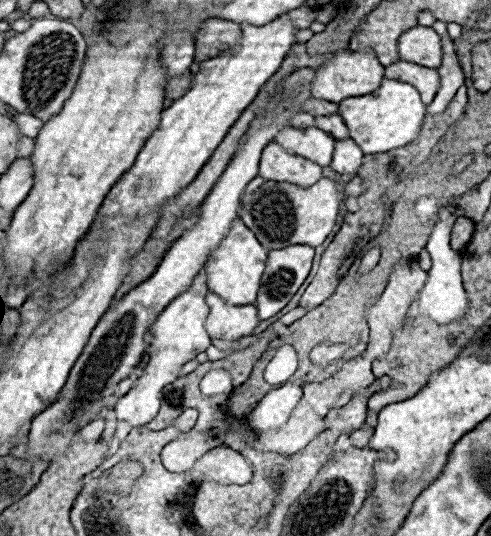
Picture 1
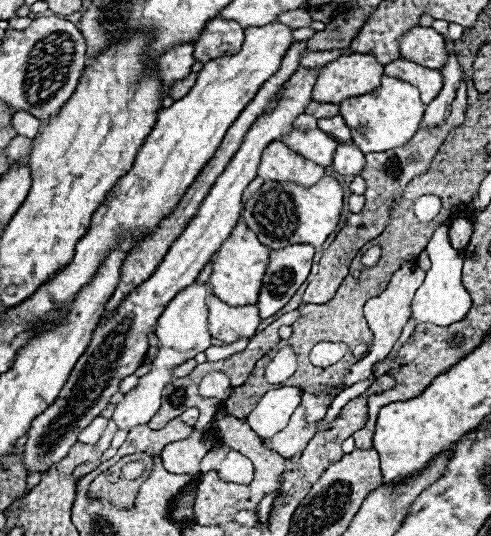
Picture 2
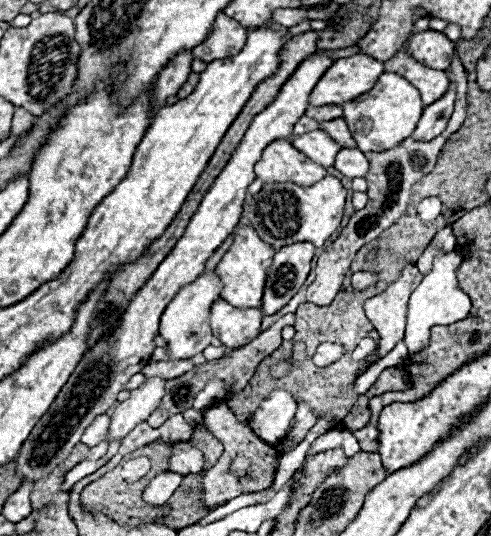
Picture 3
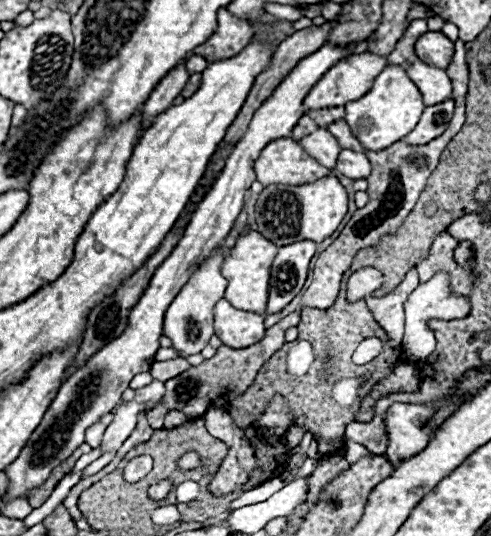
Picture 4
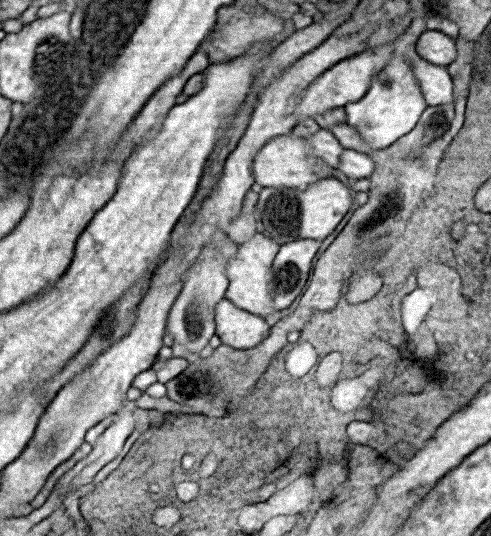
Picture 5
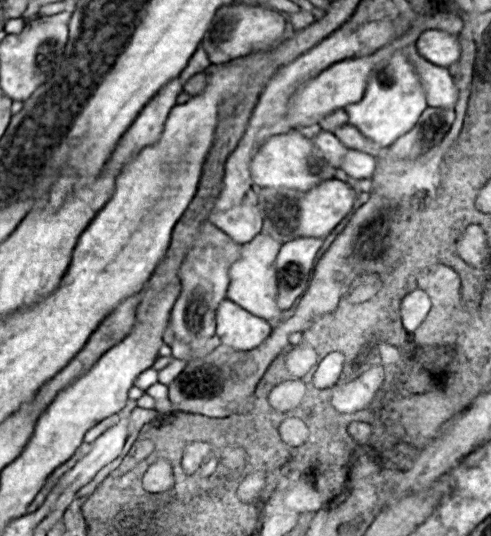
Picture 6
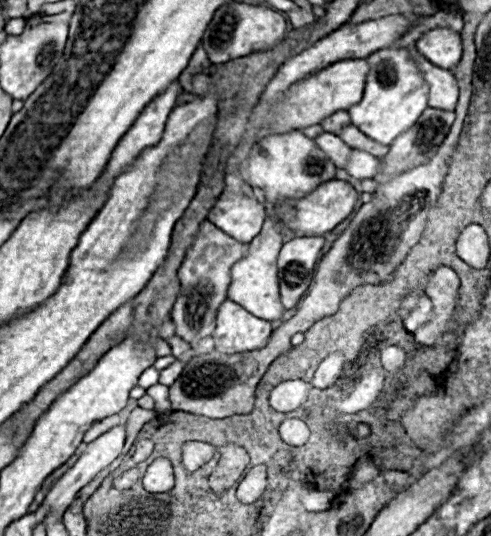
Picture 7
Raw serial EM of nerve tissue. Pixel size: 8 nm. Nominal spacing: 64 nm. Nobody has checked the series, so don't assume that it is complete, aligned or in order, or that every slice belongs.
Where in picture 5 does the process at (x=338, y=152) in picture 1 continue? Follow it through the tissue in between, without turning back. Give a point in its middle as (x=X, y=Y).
(x=356, y=166)

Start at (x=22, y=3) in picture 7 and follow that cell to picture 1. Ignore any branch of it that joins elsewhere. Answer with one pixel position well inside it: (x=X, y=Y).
(x=4, y=10)

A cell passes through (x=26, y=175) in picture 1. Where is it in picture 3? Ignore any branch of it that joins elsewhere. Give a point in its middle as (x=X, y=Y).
(x=4, y=207)

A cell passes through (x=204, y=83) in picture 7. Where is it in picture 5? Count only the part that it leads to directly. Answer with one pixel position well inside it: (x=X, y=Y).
(x=194, y=85)

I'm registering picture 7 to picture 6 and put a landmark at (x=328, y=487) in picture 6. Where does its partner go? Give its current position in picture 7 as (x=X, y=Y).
(x=328, y=487)

